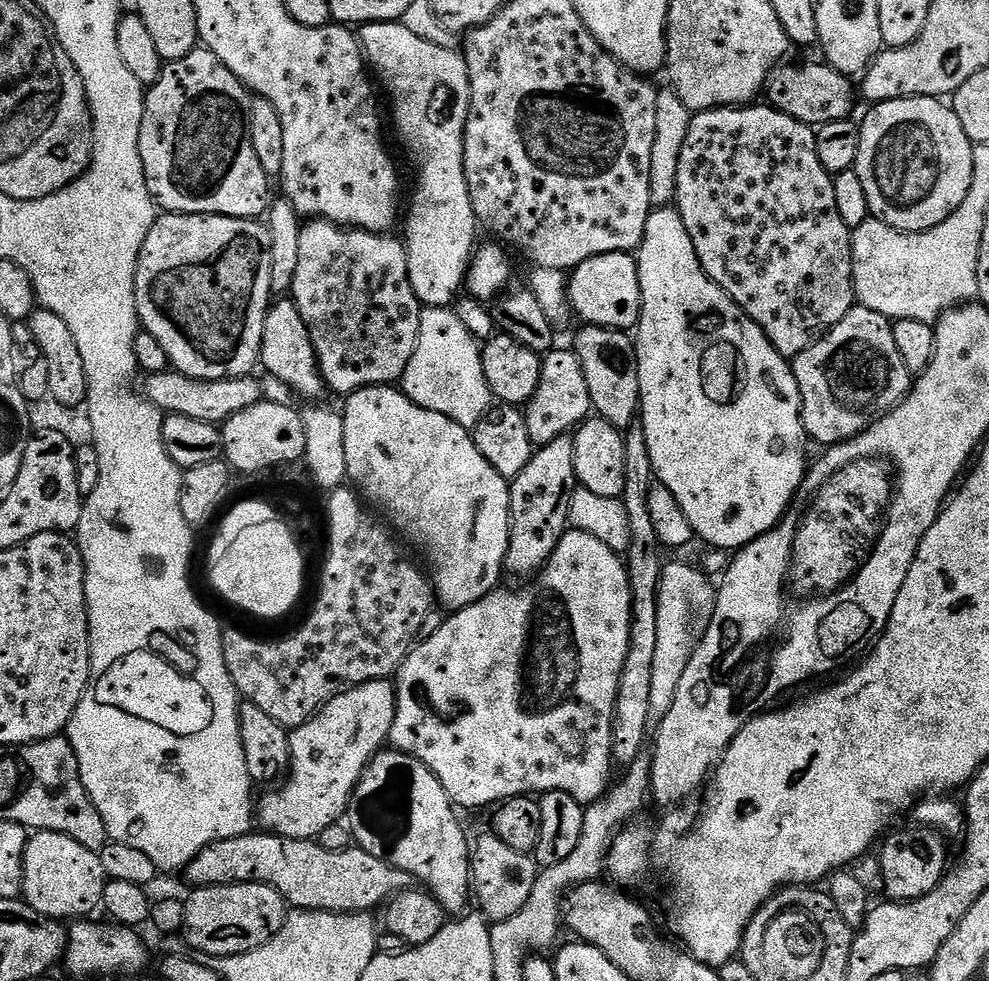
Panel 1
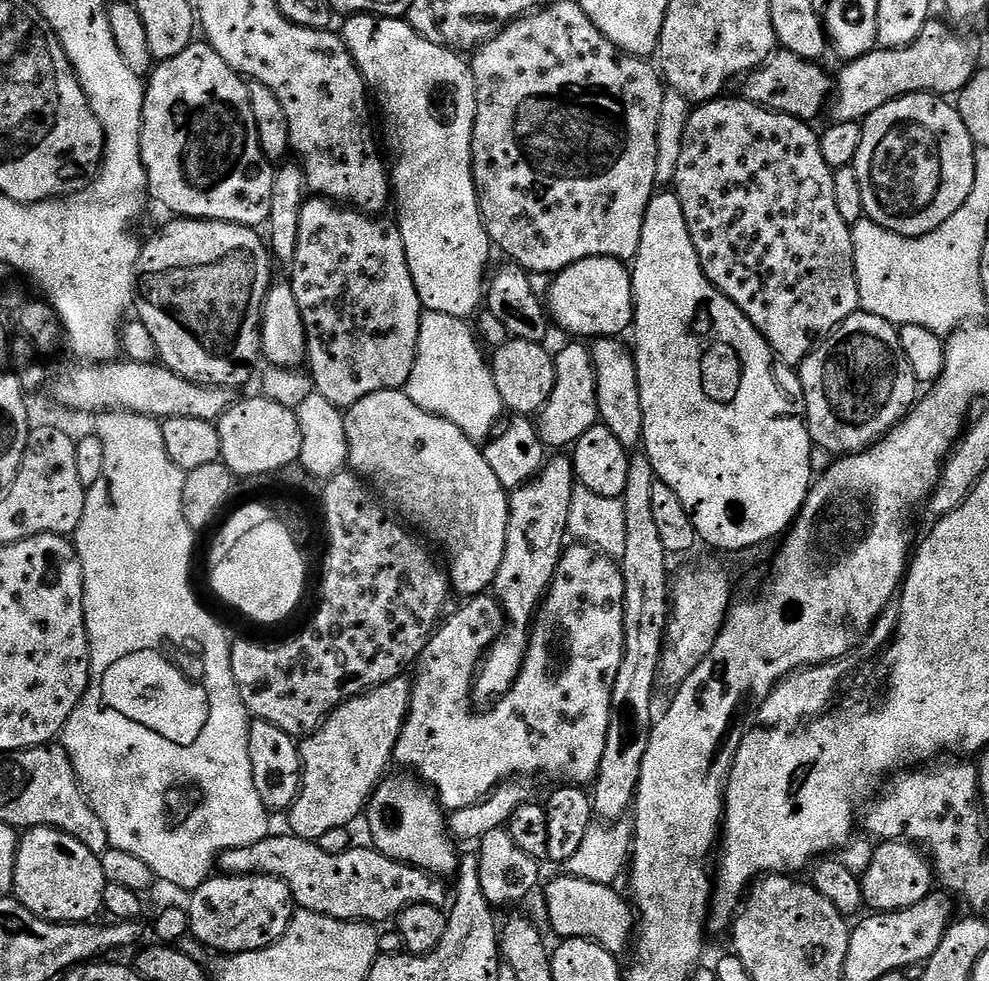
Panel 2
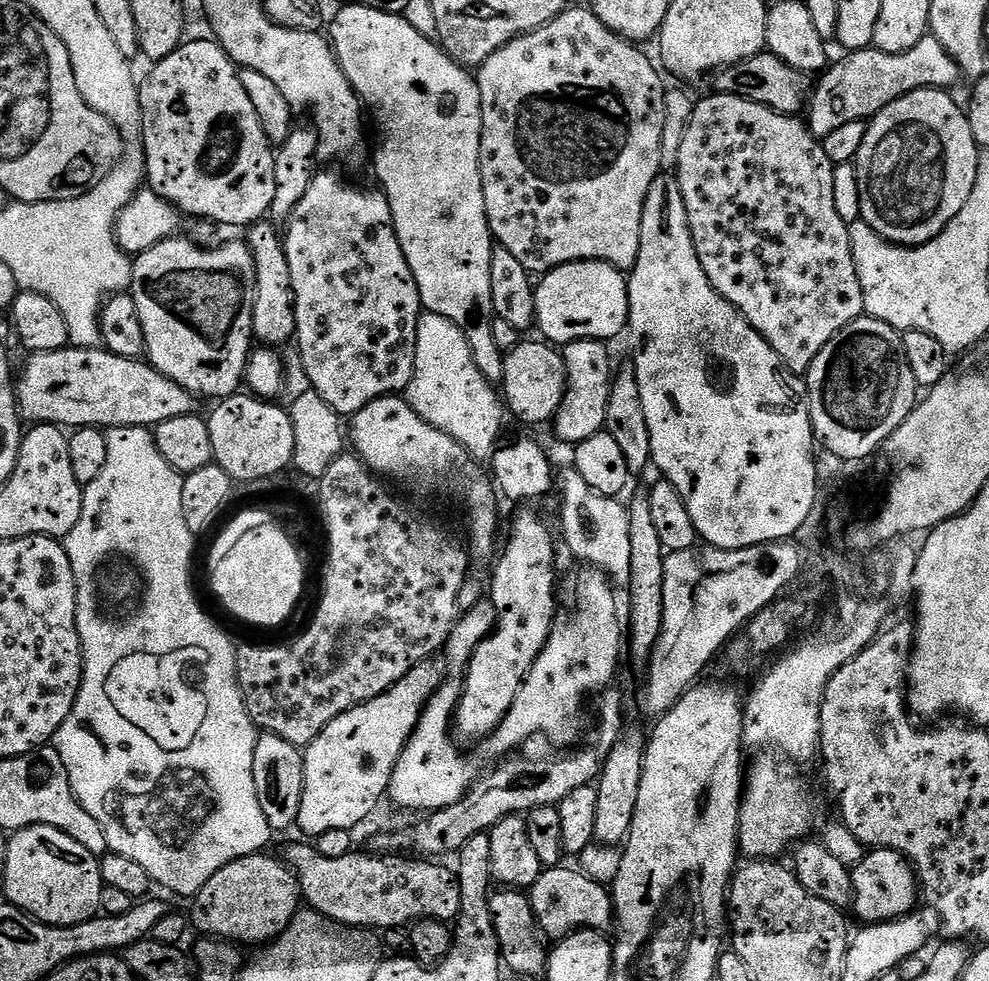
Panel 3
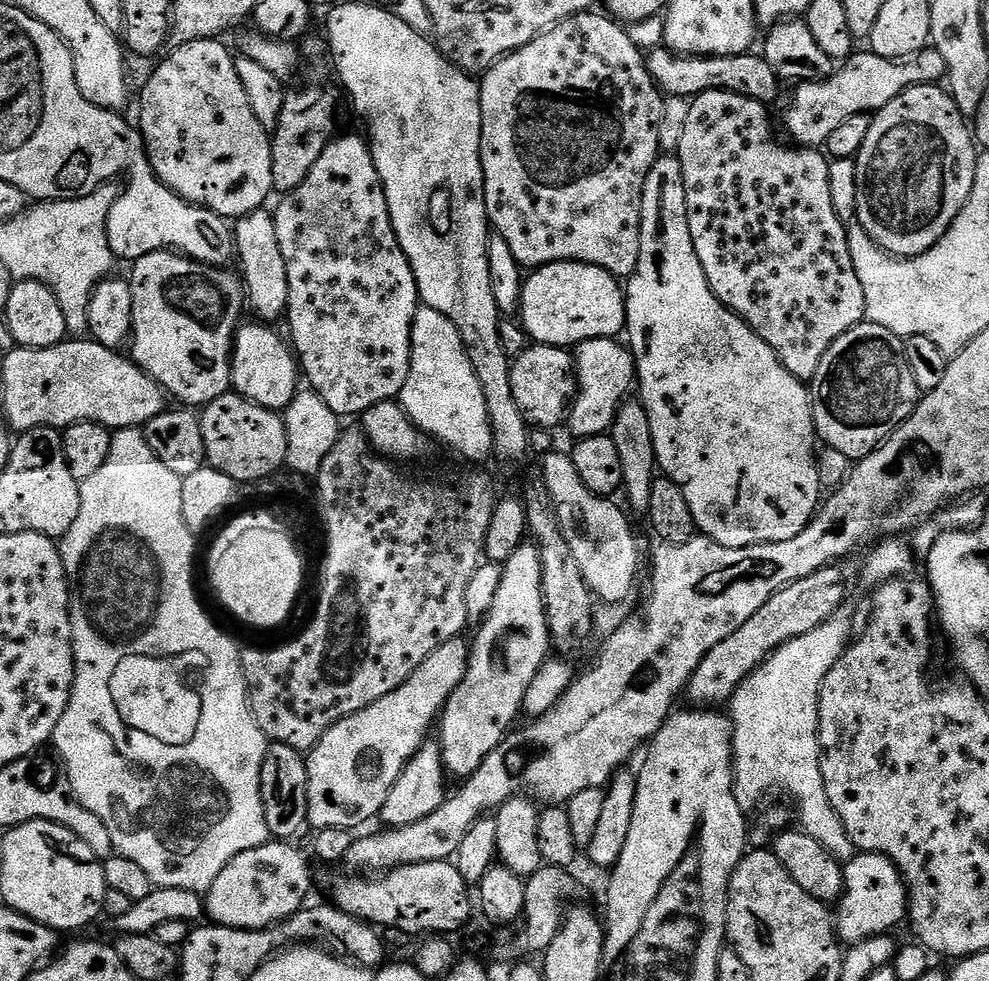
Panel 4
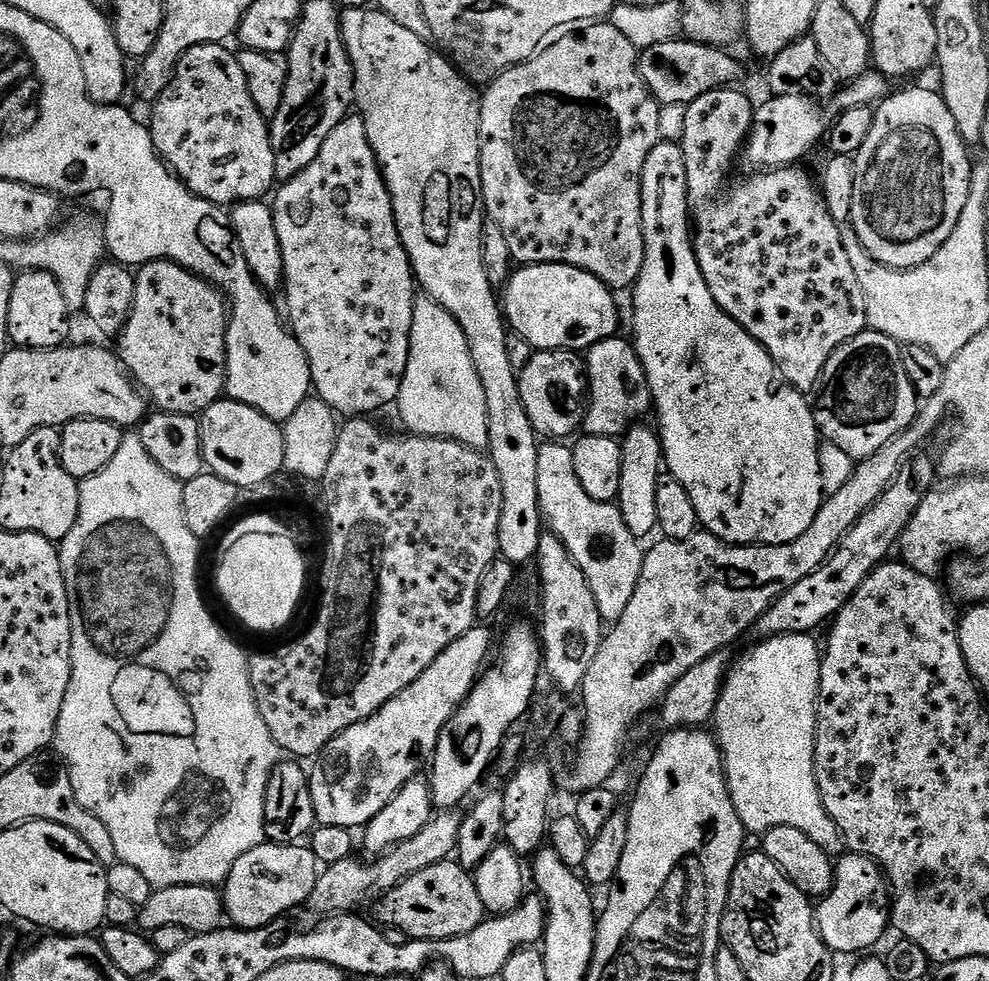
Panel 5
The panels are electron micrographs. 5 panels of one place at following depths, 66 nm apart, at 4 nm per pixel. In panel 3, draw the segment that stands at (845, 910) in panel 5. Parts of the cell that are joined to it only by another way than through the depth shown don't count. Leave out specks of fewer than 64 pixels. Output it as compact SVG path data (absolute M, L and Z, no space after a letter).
M892 848L871 849L852 869L855 900L851 911L864 924L881 924L887 920L901 920L918 904L916 870L905 856Z

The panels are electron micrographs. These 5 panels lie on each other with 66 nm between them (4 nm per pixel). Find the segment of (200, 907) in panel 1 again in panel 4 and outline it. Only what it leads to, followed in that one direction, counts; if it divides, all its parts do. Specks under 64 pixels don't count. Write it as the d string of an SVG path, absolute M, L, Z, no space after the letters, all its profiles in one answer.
M269 842L234 857L206 889L203 902L207 919L222 928L254 932L281 924L305 907L312 872L307 858L292 846L288 842Z

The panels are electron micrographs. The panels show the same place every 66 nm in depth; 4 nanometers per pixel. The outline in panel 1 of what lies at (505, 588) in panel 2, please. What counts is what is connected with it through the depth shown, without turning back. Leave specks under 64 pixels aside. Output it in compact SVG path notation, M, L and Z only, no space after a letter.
M571 435L554 438L554 442L539 445L533 451L530 462L526 462L526 470L518 474L510 481L510 514L512 525L510 526L510 542L508 553L504 559L504 572L512 576L524 576L520 578L532 578L543 569L544 564L554 554L558 542L568 531L568 511L570 510L570 498L576 493L578 481L574 470L574 442Z

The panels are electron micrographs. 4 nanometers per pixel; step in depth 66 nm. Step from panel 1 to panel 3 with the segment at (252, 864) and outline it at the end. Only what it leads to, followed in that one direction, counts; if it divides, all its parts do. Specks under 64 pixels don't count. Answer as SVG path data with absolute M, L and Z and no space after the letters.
M308 843L290 845L282 856L296 874L303 903L333 924L353 930L403 929L422 919L452 922L459 916L460 884L451 867L443 868L443 863L428 858L365 852L353 850L342 858L326 858L326 854Z

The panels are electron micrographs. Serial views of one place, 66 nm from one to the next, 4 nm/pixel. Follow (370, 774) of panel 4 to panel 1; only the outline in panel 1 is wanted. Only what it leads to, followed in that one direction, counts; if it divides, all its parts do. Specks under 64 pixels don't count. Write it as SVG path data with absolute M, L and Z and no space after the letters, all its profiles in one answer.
M371 680L338 694L302 726L291 729L290 771L279 787L259 797L259 827L275 836L316 840L326 826L337 823L347 813L352 792L373 756L389 743L395 713L395 683Z

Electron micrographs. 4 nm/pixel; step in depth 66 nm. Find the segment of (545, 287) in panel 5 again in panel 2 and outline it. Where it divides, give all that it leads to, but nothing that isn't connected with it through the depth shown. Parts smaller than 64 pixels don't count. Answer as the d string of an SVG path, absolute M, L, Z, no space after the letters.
M582 258L582 262L574 262L555 273L551 280L548 296L546 292L547 311L555 323L557 320L566 331L576 335L573 337L620 338L624 331L632 328L632 274L625 261L614 258Z

